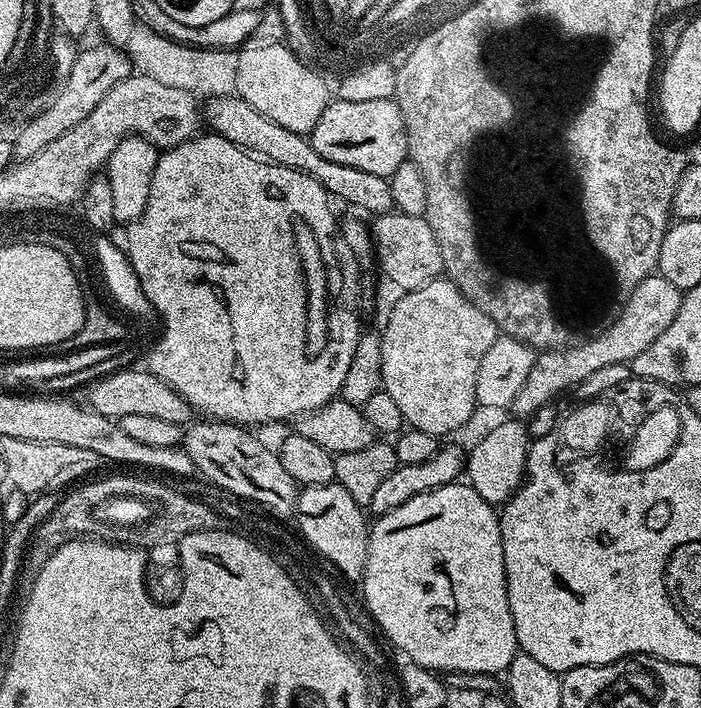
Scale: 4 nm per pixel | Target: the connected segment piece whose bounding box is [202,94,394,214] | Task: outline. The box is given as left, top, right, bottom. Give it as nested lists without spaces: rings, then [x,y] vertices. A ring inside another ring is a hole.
[[[239,94],[232,96],[212,96],[208,101],[203,101],[202,116],[213,133],[217,136],[225,136],[238,147],[246,149],[265,160],[272,160],[275,164],[281,164],[287,168],[293,168],[299,172],[305,172],[312,176],[321,186],[328,191],[329,197],[337,201],[349,200],[352,204],[358,204],[366,208],[371,214],[379,214],[389,211],[394,204],[394,188],[387,175],[370,173],[354,166],[342,166],[338,162],[330,162],[314,150],[311,139],[307,135],[290,130],[286,126],[278,126],[266,114],[254,110],[250,102],[246,102]]]

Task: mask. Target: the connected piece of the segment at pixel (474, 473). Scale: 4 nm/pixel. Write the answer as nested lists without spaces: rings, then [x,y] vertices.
[[[507,418],[496,424],[466,456],[466,480],[486,502],[493,506],[503,506],[520,489],[526,475],[528,445],[530,437],[528,425],[523,419]]]

